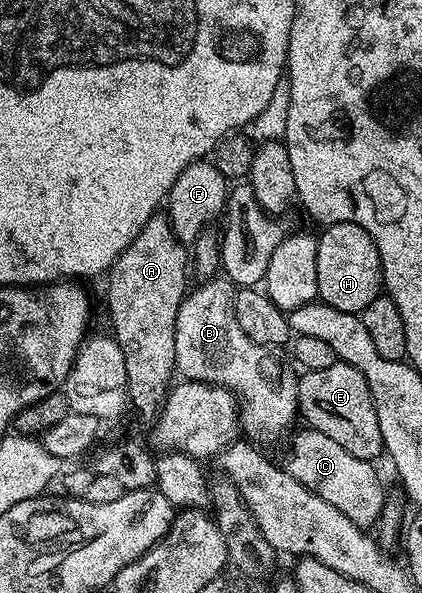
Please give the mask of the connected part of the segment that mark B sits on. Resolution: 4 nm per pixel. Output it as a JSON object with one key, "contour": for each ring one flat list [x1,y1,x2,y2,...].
{"contour":[[211,276,200,282,203,283,184,297,181,308,175,312,174,369,180,370,186,381,224,386,238,396,241,399,239,425,248,439,286,435,296,425,299,414,296,371,283,363,279,355,282,353,276,347,253,344,241,332,241,324,237,324,237,315,233,313,237,289,234,282,223,276]]}

